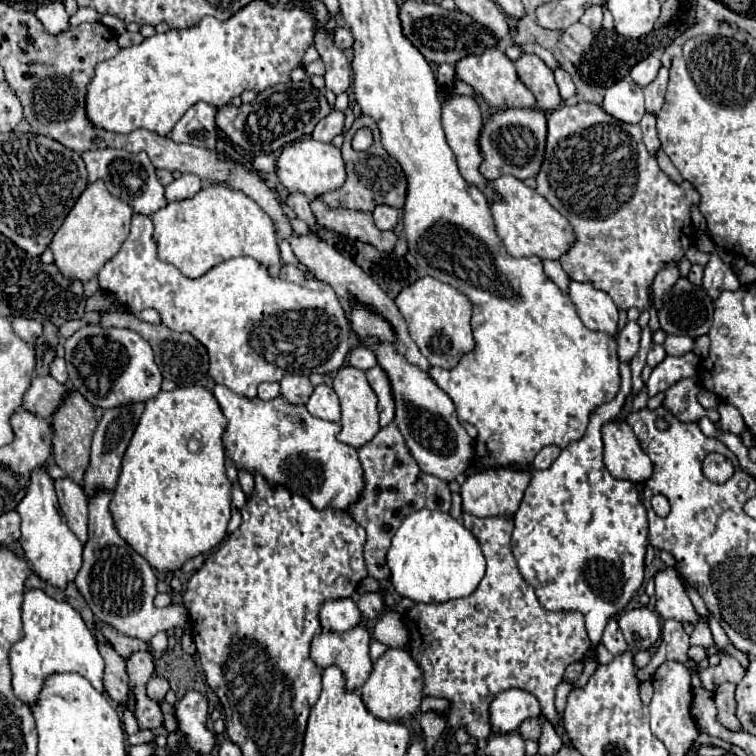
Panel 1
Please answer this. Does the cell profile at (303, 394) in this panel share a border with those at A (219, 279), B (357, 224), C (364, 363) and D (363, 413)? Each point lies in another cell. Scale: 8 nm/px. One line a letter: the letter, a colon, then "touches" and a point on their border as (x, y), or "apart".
A: touches (293, 374)
B: apart
C: apart
D: apart

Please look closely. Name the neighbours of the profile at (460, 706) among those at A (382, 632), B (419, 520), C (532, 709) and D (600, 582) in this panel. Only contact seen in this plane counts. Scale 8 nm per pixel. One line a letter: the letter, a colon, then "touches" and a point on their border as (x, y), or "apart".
A: touches (407, 632)
B: touches (479, 581)
C: touches (506, 690)
D: touches (535, 591)

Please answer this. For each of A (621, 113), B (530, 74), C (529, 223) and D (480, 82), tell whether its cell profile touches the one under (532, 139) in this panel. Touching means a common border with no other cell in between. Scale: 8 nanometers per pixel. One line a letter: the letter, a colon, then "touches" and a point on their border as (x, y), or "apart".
A: apart
B: touches (541, 110)
C: touches (508, 174)
D: touches (517, 107)

